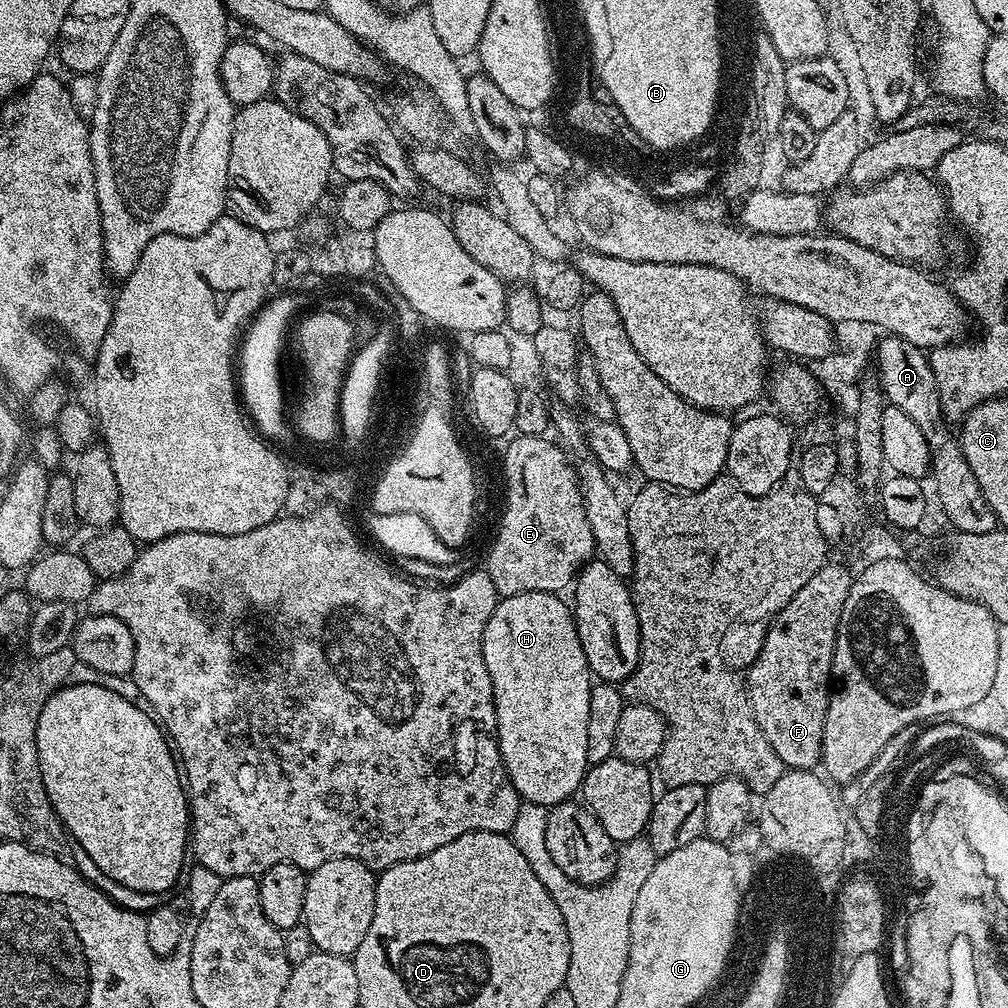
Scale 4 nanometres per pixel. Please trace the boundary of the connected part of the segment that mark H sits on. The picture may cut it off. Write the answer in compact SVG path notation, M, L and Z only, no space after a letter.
M519 592L513 596L503 597L497 603L494 614L484 623L484 641L482 650L486 658L486 670L490 670L490 682L494 690L494 702L496 703L496 736L500 739L500 753L506 774L514 786L514 790L520 795L521 801L529 804L541 804L546 809L551 809L553 804L563 804L571 801L572 796L581 791L584 774L590 765L586 754L586 722L590 722L590 690L594 683L594 677L586 662L586 654L582 654L582 642L578 638L574 612L560 601L559 595L551 592Z

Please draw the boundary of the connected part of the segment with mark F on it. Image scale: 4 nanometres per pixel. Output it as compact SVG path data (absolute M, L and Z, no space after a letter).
M826 562L820 567L818 574L814 574L814 578L810 578L810 582L806 582L806 586L802 586L802 590L798 590L798 594L794 594L790 602L786 602L776 619L769 624L768 633L764 636L764 645L760 647L760 653L756 655L755 662L746 673L748 701L766 742L774 746L774 754L782 758L785 769L798 772L815 769L821 763L828 698L834 684L834 646L842 618L842 606L846 606L848 591L854 579L851 571L848 573L842 565L832 563Z

